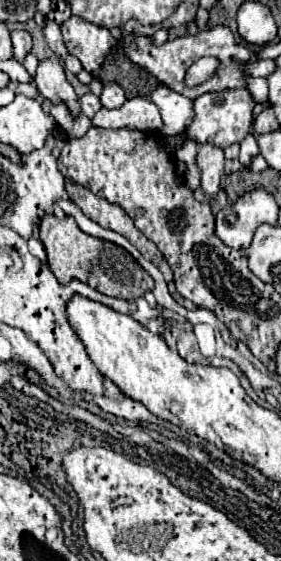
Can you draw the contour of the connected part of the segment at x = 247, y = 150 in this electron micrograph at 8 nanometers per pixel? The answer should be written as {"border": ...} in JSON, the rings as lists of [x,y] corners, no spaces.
{"border":[[[248,135],[242,143],[240,143],[240,163],[242,165],[250,165],[250,159],[258,153],[258,145],[256,145],[256,139],[254,135]]]}

